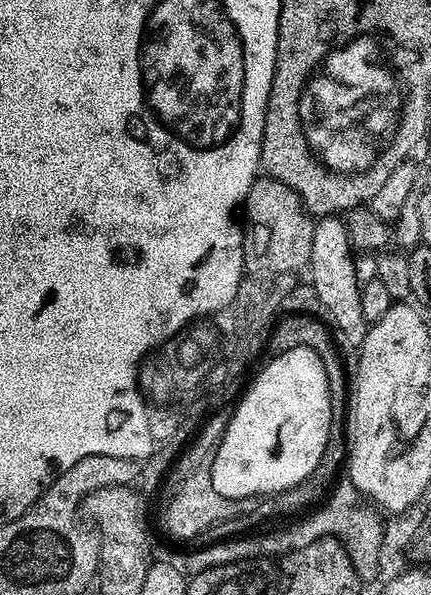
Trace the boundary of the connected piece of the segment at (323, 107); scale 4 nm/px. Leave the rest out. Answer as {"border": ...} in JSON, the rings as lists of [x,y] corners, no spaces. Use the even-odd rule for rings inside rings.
{"border":[[[356,35],[345,43],[347,53],[339,55],[339,48],[332,48],[311,78],[315,95],[309,102],[309,120],[306,122],[306,127],[310,132],[310,141],[314,142],[314,148],[318,150],[318,153],[323,153],[323,157],[327,157],[327,161],[331,161],[335,169],[359,169],[359,165],[367,165],[367,161],[371,161],[371,145],[367,145],[367,141],[363,141],[363,133],[355,129],[355,117],[359,117],[359,113],[355,111],[351,113],[351,108],[356,108],[355,101],[359,101],[359,97],[365,97],[370,101],[367,93],[389,91],[389,76],[379,75],[379,69],[386,71],[389,68],[384,50],[382,53],[380,49],[378,40],[369,43],[369,35]],[[345,69],[353,71],[353,79],[349,77],[349,81],[353,81],[349,83],[349,93],[333,95],[333,91],[327,91],[323,79],[341,79],[341,85],[343,85]]]}

